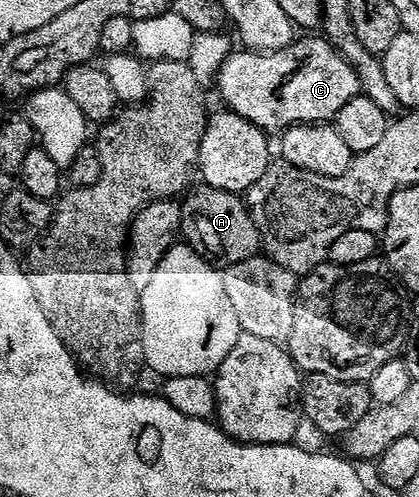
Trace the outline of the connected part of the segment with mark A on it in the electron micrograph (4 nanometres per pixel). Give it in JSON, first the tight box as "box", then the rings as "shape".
{"box":[179,184,261,266],"shape":[[[200,184],[182,198],[181,208],[183,214],[179,228],[182,240],[188,246],[198,246],[197,243],[200,241],[208,249],[206,252],[216,262],[223,261],[224,266],[245,263],[249,259],[260,256],[261,234],[255,226],[255,220],[251,217],[246,200],[240,194]]]}

